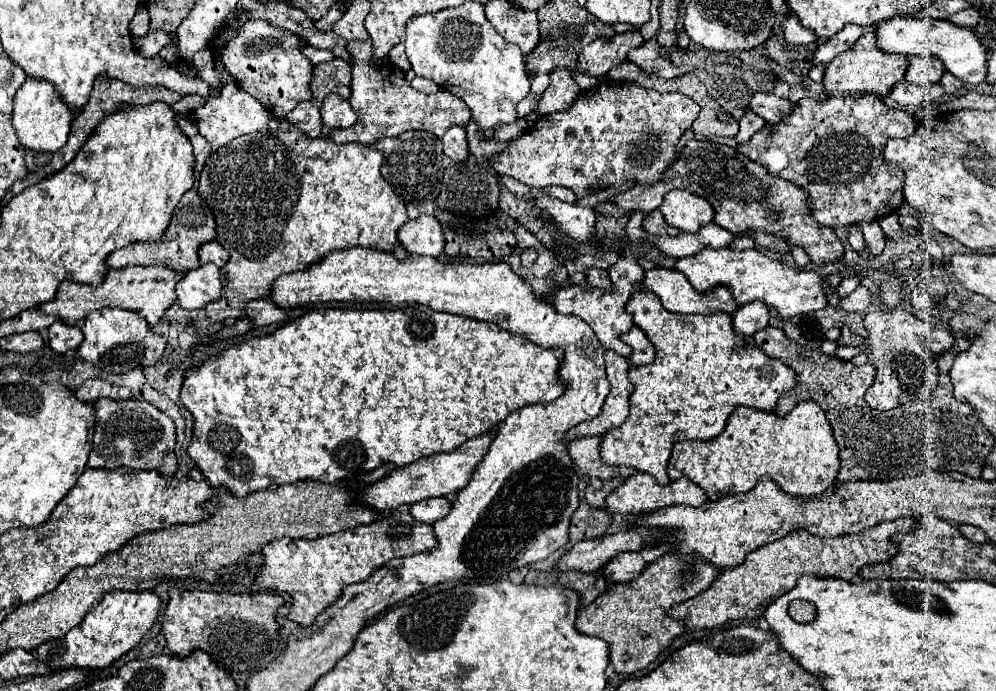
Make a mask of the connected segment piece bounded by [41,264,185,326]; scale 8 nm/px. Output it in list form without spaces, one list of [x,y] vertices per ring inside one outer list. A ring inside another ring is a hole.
[[[129,266],[119,270],[109,270],[101,286],[85,286],[71,280],[61,282],[57,296],[51,302],[41,304],[43,312],[59,316],[65,324],[77,324],[89,312],[99,308],[123,308],[123,310],[137,310],[145,316],[145,320],[155,326],[167,308],[177,300],[175,286],[185,276],[185,272],[173,270],[169,266]]]

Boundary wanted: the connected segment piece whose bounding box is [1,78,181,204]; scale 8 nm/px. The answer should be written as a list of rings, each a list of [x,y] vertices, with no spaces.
[[[99,78],[99,82],[95,82],[95,86],[93,86],[93,90],[91,90],[91,98],[89,98],[89,102],[87,102],[87,106],[83,108],[83,112],[75,118],[75,122],[73,122],[73,126],[71,126],[71,134],[69,134],[69,140],[67,140],[67,144],[51,158],[51,162],[45,166],[45,168],[39,168],[37,172],[29,172],[27,174],[27,178],[23,178],[23,180],[19,180],[19,182],[15,182],[13,186],[11,186],[11,190],[7,192],[7,196],[3,198],[3,202],[1,204],[5,204],[5,202],[9,202],[15,194],[19,194],[21,190],[25,190],[27,186],[33,186],[33,184],[37,184],[39,180],[43,180],[45,176],[49,176],[49,174],[53,174],[53,172],[57,172],[57,170],[61,170],[61,168],[65,168],[75,156],[77,156],[77,152],[81,150],[81,146],[85,144],[85,140],[95,132],[95,128],[99,126],[99,122],[103,120],[103,118],[107,118],[109,114],[113,114],[113,112],[117,112],[117,110],[121,110],[123,106],[145,106],[145,104],[153,104],[153,102],[165,102],[165,104],[175,104],[177,100],[181,100],[181,96],[177,94],[177,92],[171,92],[171,90],[167,90],[167,88],[131,88],[129,84],[121,84],[121,82],[117,82],[117,80],[107,80],[107,78]]]

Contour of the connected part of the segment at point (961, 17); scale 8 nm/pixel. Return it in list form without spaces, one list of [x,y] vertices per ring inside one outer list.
[[[971,6],[967,10],[961,10],[959,14],[953,14],[949,20],[953,24],[957,24],[957,26],[969,26],[969,28],[973,28],[979,22],[979,10],[975,6]]]

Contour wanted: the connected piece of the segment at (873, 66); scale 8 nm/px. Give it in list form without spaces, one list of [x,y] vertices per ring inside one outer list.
[[[871,28],[851,50],[839,54],[835,60],[829,62],[823,78],[823,92],[825,96],[831,96],[835,92],[873,92],[885,98],[891,92],[891,88],[903,80],[905,70],[907,60],[903,60],[903,56],[883,56],[883,52],[875,48],[875,28]]]

